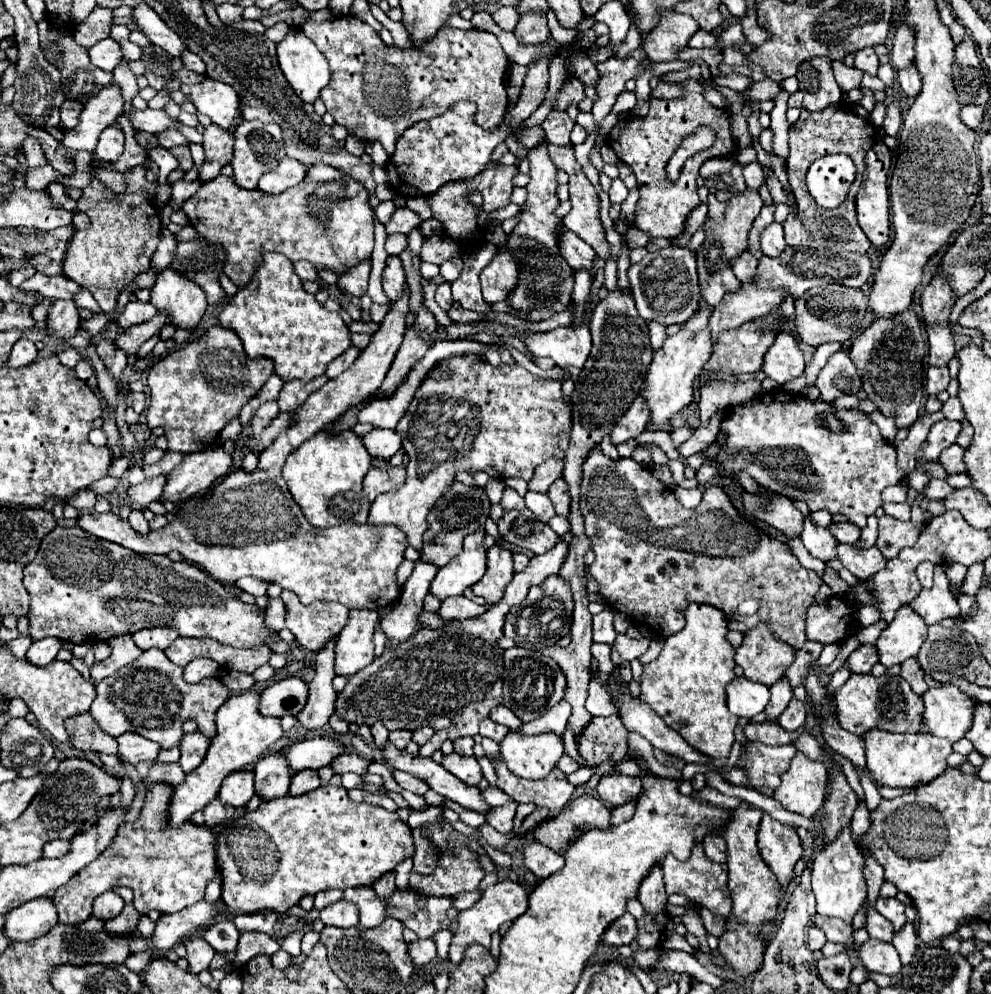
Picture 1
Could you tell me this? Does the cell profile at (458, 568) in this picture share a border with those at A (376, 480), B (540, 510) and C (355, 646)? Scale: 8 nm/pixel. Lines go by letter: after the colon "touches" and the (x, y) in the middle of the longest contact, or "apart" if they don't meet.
A: apart
B: apart
C: apart

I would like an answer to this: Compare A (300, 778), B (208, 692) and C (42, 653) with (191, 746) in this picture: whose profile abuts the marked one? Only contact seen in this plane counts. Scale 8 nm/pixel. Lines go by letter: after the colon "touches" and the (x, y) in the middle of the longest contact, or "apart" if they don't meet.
A: apart
B: touches (203, 734)
C: apart

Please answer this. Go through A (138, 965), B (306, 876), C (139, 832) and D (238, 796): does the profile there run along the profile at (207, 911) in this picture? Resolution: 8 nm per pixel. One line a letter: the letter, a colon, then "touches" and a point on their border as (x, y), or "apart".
A: touches (140, 952)
B: touches (224, 904)
C: touches (183, 908)
D: apart

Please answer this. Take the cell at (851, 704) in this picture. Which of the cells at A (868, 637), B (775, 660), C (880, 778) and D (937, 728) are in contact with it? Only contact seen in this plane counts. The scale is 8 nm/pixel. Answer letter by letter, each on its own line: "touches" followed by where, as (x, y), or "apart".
A: apart
B: apart
C: touches (892, 731)
D: touches (923, 712)

